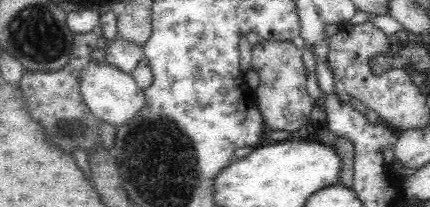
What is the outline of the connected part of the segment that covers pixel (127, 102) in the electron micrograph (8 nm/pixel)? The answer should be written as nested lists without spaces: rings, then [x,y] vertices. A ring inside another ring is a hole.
[[[92,60],[87,65],[79,90],[81,90],[87,106],[95,114],[95,117],[116,127],[133,121],[143,111],[143,107],[147,103],[144,89],[137,85],[135,79],[105,61]]]

